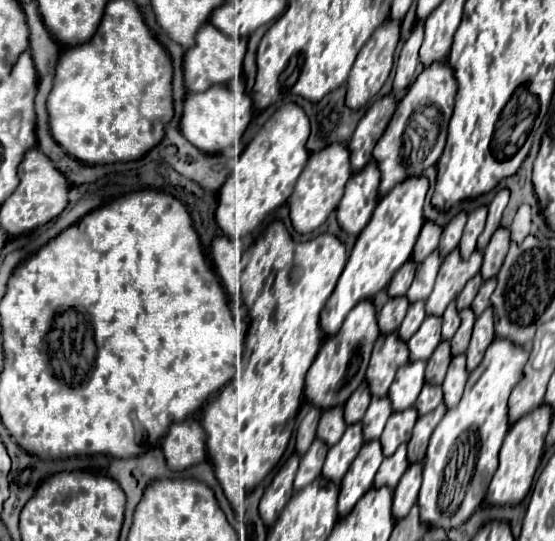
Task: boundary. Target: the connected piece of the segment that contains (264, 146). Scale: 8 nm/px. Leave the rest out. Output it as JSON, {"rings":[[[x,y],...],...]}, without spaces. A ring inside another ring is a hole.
{"rings":[[[295,103],[281,105],[267,119],[267,123],[259,127],[257,135],[237,157],[229,177],[219,189],[219,207],[215,219],[223,235],[231,239],[245,237],[247,233],[255,231],[271,211],[275,211],[279,205],[287,201],[295,187],[297,175],[303,171],[309,157],[309,151],[305,147],[307,137],[309,119],[305,111]]]}

